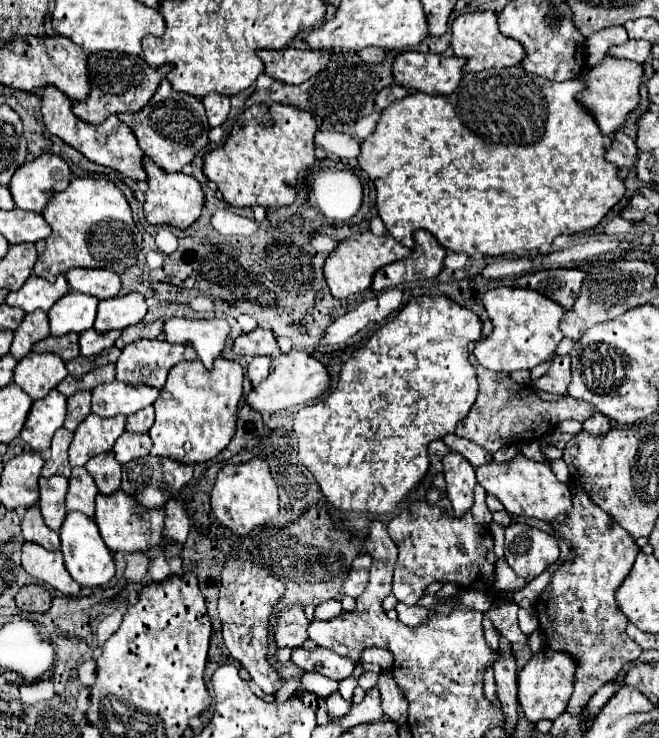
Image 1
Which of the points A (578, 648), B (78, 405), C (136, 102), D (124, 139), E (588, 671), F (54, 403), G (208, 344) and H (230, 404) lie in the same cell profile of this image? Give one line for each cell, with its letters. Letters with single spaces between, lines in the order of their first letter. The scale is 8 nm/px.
A E
B
C
D
F
G
H

